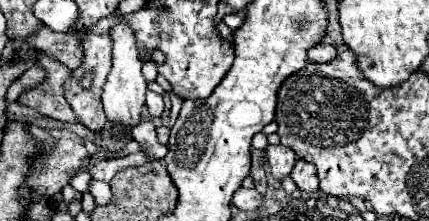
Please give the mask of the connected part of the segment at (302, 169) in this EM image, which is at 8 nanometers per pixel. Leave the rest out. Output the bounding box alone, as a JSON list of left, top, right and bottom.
[290,159,318,193]

